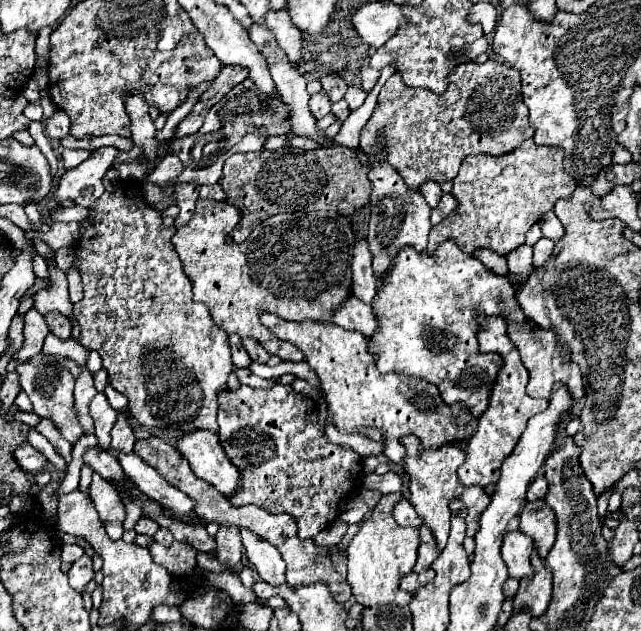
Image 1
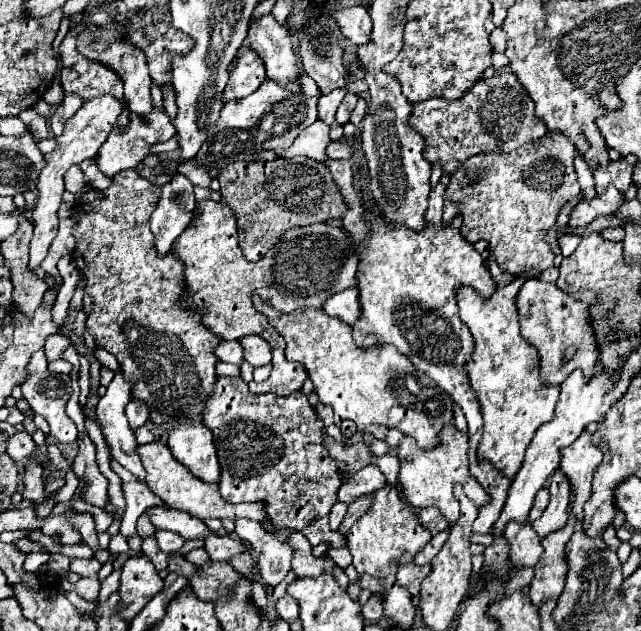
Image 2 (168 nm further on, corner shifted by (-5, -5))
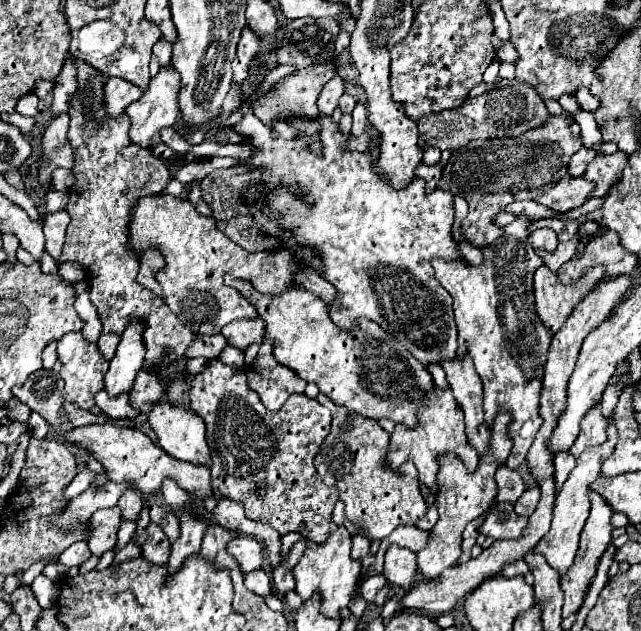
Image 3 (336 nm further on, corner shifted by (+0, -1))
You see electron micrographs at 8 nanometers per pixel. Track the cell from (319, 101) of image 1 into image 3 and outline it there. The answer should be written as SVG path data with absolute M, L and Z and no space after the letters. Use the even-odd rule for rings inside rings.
M336 75L334 79L330 79L322 93L320 93L320 99L318 99L318 109L320 113L326 113L326 115L332 115L332 111L338 107L338 99L342 97L344 93L344 81L340 79L340 75Z

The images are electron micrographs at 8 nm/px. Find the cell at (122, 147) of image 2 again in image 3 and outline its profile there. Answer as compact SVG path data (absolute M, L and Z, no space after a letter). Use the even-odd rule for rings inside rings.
M172 65L160 67L158 75L150 79L148 91L142 95L140 101L132 103L126 113L130 115L132 127L130 127L130 139L140 147L150 147L152 143L160 141L160 129L172 127L178 117L178 89L180 89L180 75Z

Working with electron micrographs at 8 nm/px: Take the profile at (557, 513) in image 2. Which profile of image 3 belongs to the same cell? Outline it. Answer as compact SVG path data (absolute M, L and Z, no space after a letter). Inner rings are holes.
M560 451L554 455L554 479L556 479L556 491L562 489L564 481L568 479L570 471L576 467L576 457L570 451Z

